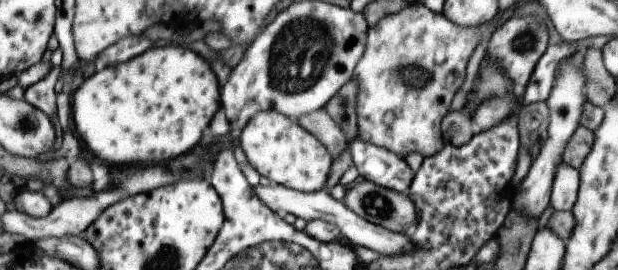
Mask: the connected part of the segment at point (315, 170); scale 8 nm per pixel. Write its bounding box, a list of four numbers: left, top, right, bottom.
[239,111,331,193]

